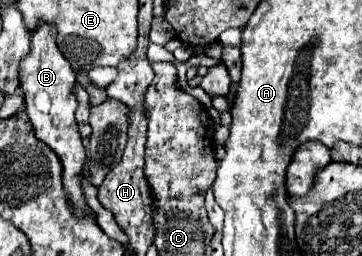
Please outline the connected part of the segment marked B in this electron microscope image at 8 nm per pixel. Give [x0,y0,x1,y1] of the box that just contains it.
[20,24,92,216]

